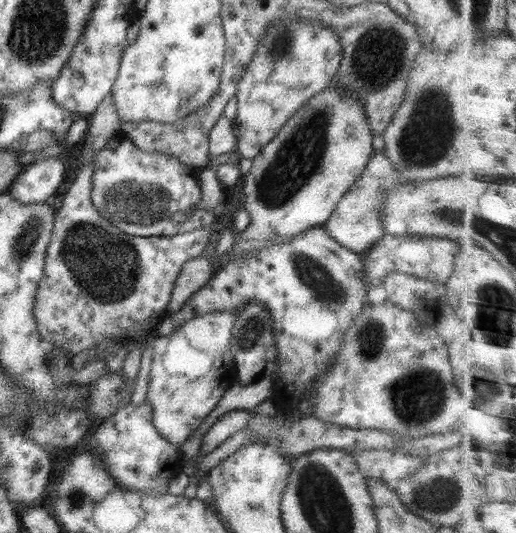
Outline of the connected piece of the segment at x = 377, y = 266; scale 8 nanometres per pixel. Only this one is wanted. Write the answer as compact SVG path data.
M386 233L369 250L369 256L362 260L368 290L382 286L387 274L397 272L420 277L422 280L445 285L453 273L453 259L460 253L460 247L476 246L477 241L454 241L448 238L435 238L425 235L404 235L396 237Z

